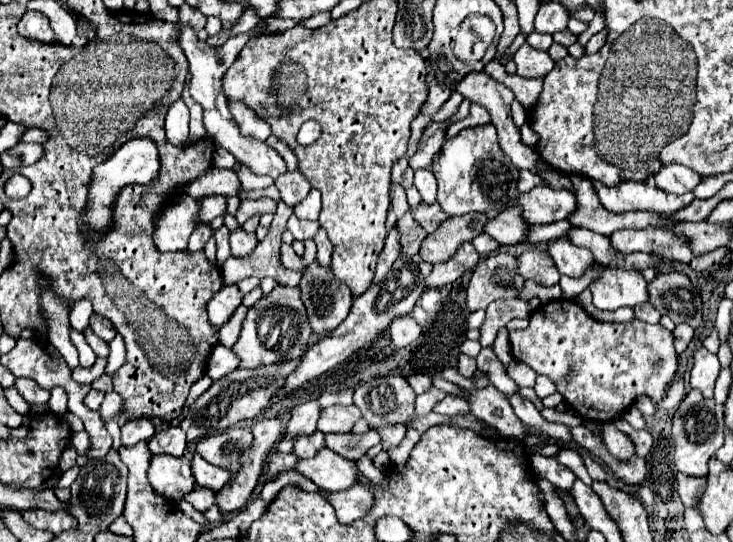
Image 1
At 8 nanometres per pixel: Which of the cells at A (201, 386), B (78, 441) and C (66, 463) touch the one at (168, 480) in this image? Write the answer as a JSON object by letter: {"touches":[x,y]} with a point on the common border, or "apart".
{"A":"apart","B":"apart","C":"apart"}

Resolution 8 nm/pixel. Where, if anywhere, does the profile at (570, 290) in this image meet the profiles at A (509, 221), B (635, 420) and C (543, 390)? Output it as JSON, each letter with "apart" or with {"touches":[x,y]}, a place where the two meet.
{"A":"apart","B":"apart","C":"apart"}

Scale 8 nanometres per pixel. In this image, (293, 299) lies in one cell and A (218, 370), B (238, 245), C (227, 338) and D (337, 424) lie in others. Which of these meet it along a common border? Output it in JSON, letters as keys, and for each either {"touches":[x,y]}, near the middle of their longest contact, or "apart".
{"A":{"touches":[237,355]},"B":"apart","C":{"touches":[240,329]},"D":"apart"}

